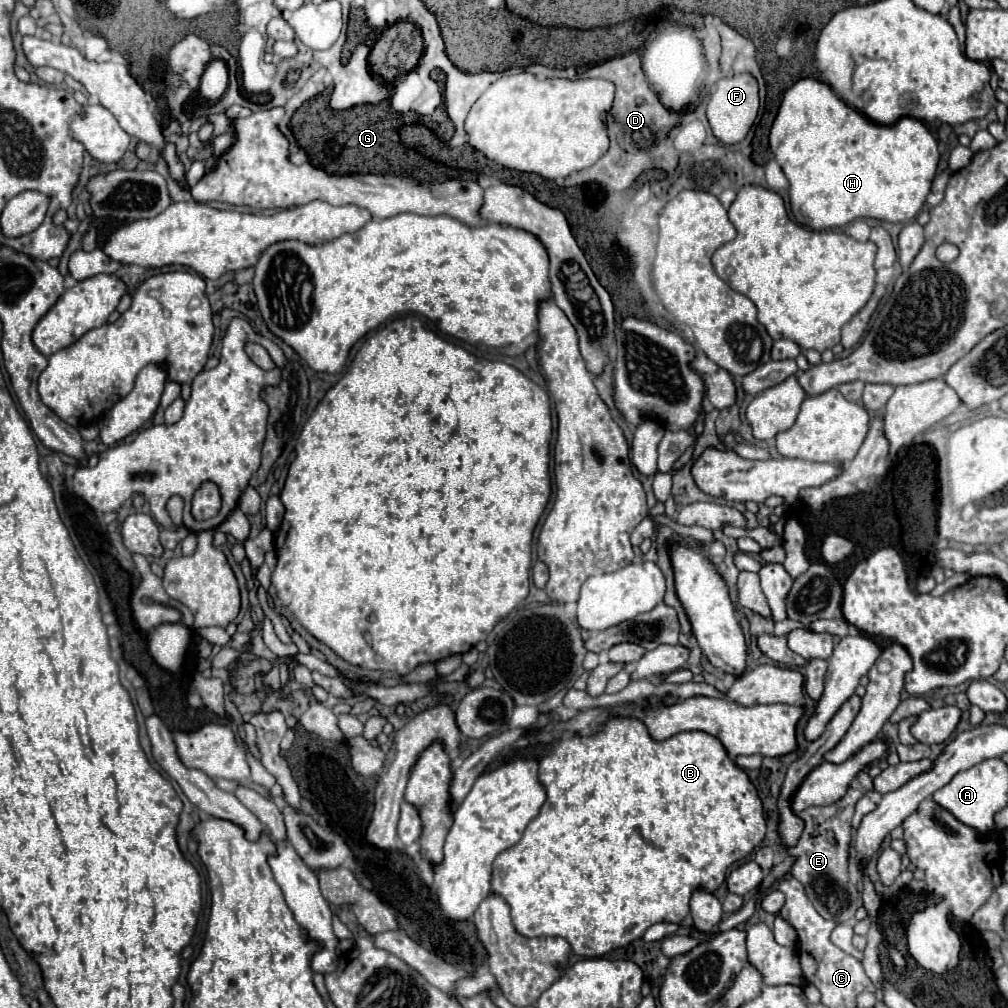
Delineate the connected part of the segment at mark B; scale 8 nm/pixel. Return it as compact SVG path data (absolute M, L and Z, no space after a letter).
M609 717L595 733L591 735L573 735L561 739L555 749L539 761L539 781L547 789L547 801L541 807L541 813L527 825L523 837L513 847L505 849L493 861L493 879L491 891L507 899L511 907L511 919L515 929L525 937L563 937L569 941L571 949L579 957L601 957L613 949L625 947L631 941L643 937L643 933L659 921L681 923L689 913L689 899L693 891L701 889L713 893L723 881L727 869L753 853L753 849L765 837L765 819L763 805L757 795L755 785L747 773L737 767L727 755L721 741L703 731L683 731L665 741L655 741L647 725L637 717Z

